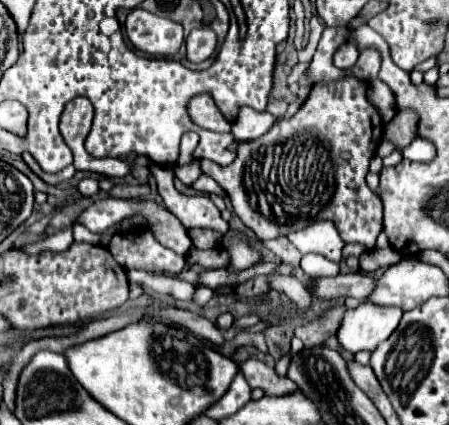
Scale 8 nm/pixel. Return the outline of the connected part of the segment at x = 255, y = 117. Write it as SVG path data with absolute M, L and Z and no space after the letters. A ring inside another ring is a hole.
M240 108L240 124L242 124L242 112L244 112L244 138L240 140L254 140L260 138L262 134L266 134L272 124L276 122L276 118L270 112L256 112L252 108Z

